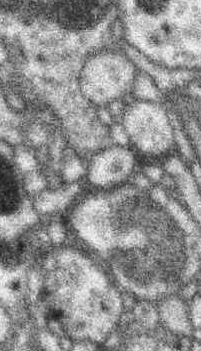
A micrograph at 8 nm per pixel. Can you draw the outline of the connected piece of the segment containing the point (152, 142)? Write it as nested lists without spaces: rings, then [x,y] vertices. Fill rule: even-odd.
[[[135,99],[116,119],[140,156],[163,159],[175,150],[174,133],[160,103]]]

